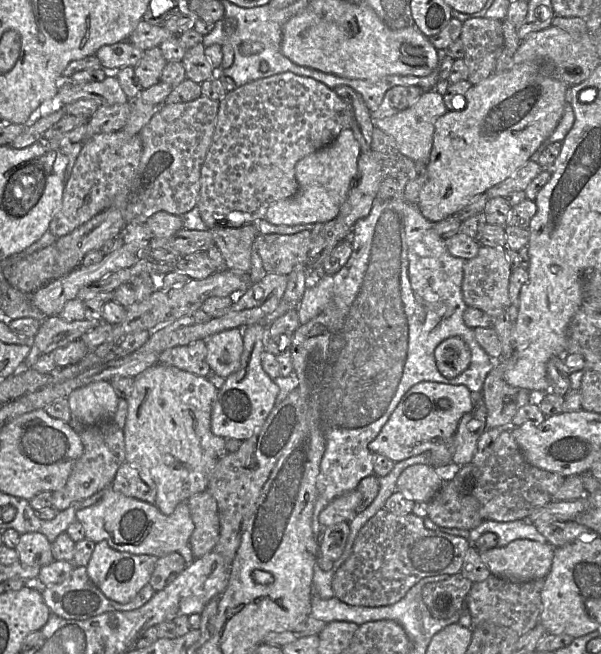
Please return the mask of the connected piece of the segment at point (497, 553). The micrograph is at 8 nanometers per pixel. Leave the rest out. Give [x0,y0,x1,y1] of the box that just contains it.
[478,540,555,582]

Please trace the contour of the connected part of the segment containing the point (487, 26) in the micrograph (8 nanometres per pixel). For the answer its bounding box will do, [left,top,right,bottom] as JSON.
[460,17,504,85]

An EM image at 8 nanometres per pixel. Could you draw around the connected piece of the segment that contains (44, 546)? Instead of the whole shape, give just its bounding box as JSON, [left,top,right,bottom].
[15,532,54,566]

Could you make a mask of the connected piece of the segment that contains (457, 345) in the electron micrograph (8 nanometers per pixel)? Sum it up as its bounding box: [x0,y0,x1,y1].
[434,337,471,379]

